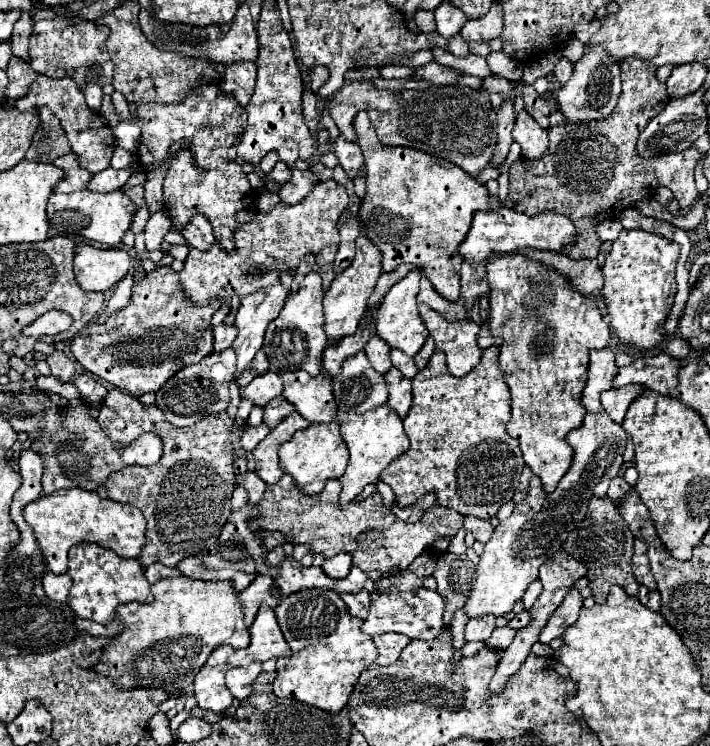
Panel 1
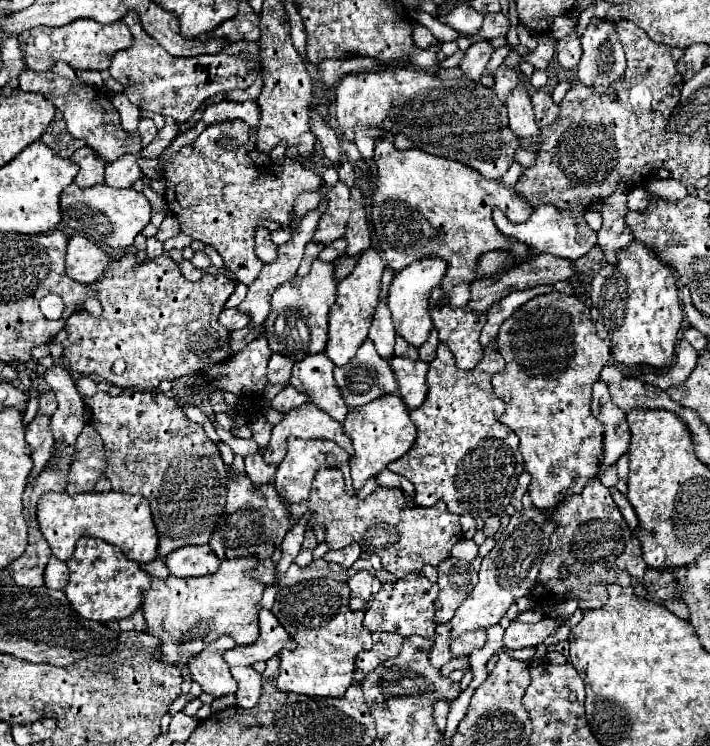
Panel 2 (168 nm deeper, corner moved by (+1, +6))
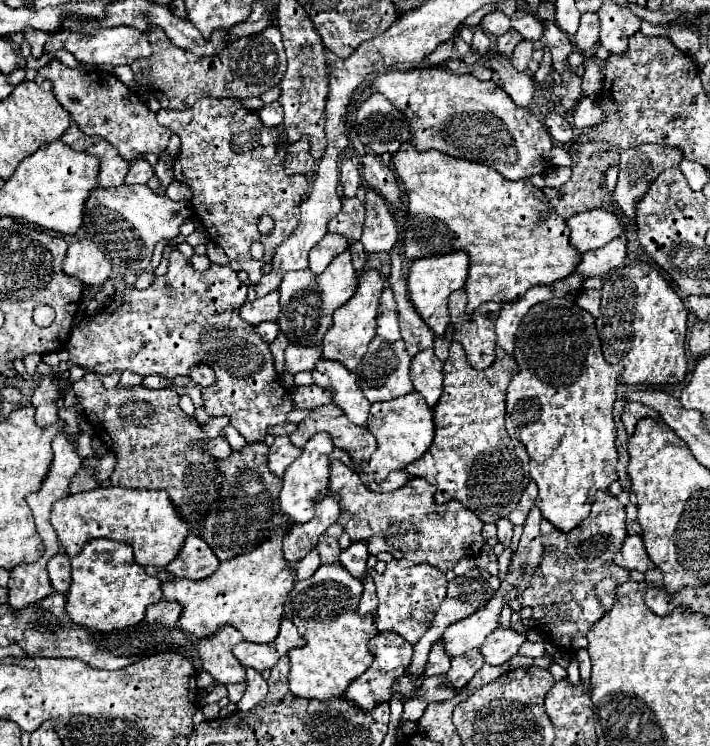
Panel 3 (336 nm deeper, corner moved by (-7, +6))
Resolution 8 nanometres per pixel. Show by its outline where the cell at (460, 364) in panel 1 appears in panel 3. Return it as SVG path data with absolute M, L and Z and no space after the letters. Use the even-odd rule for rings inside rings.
M464 299L460 303L450 301L450 317L454 323L454 341L462 343L468 363L474 369L486 369L494 363L494 321L500 315L500 303L480 305L474 313L464 313Z

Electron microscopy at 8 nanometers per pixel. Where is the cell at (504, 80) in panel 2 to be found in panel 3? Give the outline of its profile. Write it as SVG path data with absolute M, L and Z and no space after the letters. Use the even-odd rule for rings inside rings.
M520 41L520 45L514 49L514 53L510 57L516 71L526 71L528 69L528 63L532 59L532 51L534 51L534 47L532 47L530 41Z

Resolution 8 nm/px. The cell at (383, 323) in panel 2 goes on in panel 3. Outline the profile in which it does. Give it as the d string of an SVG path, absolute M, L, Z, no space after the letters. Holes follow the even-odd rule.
M390 287L384 289L380 297L380 307L378 307L378 329L376 333L384 341L400 341L400 331L398 331L398 309L396 309L396 299Z

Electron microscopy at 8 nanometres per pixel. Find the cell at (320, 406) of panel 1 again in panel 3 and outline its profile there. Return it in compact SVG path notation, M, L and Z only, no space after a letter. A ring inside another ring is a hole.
M322 357L312 369L312 379L314 385L332 393L332 401L346 413L346 417L350 417L352 423L366 425L370 403L362 397L354 373L350 373L342 363Z

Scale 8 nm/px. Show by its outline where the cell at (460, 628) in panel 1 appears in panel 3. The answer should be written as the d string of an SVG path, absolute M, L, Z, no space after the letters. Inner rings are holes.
M442 639L436 641L430 649L430 657L428 657L428 665L426 665L426 675L440 675L440 673L446 673L450 669L450 657L444 649L444 643Z

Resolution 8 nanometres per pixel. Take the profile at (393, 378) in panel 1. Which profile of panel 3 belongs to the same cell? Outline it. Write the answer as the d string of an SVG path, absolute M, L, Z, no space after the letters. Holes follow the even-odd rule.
M422 351L412 359L410 377L414 391L418 391L432 409L442 395L442 361L434 351Z

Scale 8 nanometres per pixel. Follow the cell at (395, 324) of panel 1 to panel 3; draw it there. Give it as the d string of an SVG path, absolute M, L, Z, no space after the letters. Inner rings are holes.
M454 251L450 255L440 255L440 257L424 257L412 263L408 277L406 277L406 287L408 287L408 299L412 301L416 313L424 319L424 323L434 331L436 337L442 337L448 323L448 295L456 289L464 287L466 275L468 275L468 255L462 251Z

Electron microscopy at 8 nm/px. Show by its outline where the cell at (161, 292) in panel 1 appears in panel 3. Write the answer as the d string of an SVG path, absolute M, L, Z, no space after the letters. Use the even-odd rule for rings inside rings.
M176 249L170 255L168 273L164 277L156 277L148 289L136 289L134 285L126 285L122 277L110 279L114 283L114 297L102 311L92 317L86 317L80 325L74 327L68 339L70 361L86 371L112 375L124 373L126 369L138 375L160 375L164 379L174 379L178 375L188 375L190 369L198 363L209 364L218 381L214 387L202 389L206 413L210 417L228 415L230 425L238 429L238 433L248 441L264 441L266 429L276 423L284 423L288 411L292 411L292 401L286 389L280 385L278 375L274 371L274 359L268 349L268 343L262 341L252 325L246 325L238 317L238 309L246 303L246 285L236 277L236 273L228 265L212 265L208 271L198 273L188 259L184 259ZM164 285L172 285L172 293L166 293Z

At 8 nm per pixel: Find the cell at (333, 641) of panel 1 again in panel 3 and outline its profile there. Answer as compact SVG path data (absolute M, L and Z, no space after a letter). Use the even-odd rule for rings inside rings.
M320 565L318 571L304 581L298 581L290 591L284 613L306 639L302 649L288 651L290 657L290 691L306 699L342 697L348 685L370 667L372 655L368 641L378 633L372 615L358 613L362 583L352 577L342 565Z

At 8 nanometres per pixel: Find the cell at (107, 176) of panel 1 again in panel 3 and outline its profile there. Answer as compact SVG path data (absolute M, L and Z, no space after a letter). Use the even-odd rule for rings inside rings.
M138 159L130 165L128 175L124 179L126 185L134 185L134 183L146 183L150 177L154 177L154 169L148 165L146 159Z

